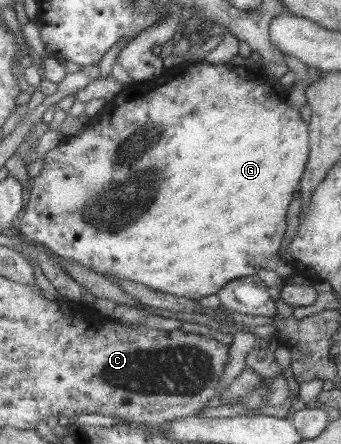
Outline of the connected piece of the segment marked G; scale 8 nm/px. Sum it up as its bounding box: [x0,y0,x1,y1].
[19,60,310,299]

